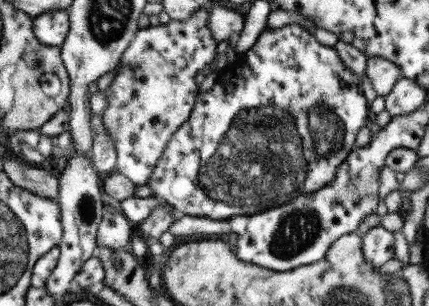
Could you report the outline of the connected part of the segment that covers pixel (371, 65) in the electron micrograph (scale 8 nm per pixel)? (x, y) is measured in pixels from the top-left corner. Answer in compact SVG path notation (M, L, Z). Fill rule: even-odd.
M383 56L367 58L365 74L371 81L377 96L385 97L396 83L404 77L401 68L395 62L386 60Z

